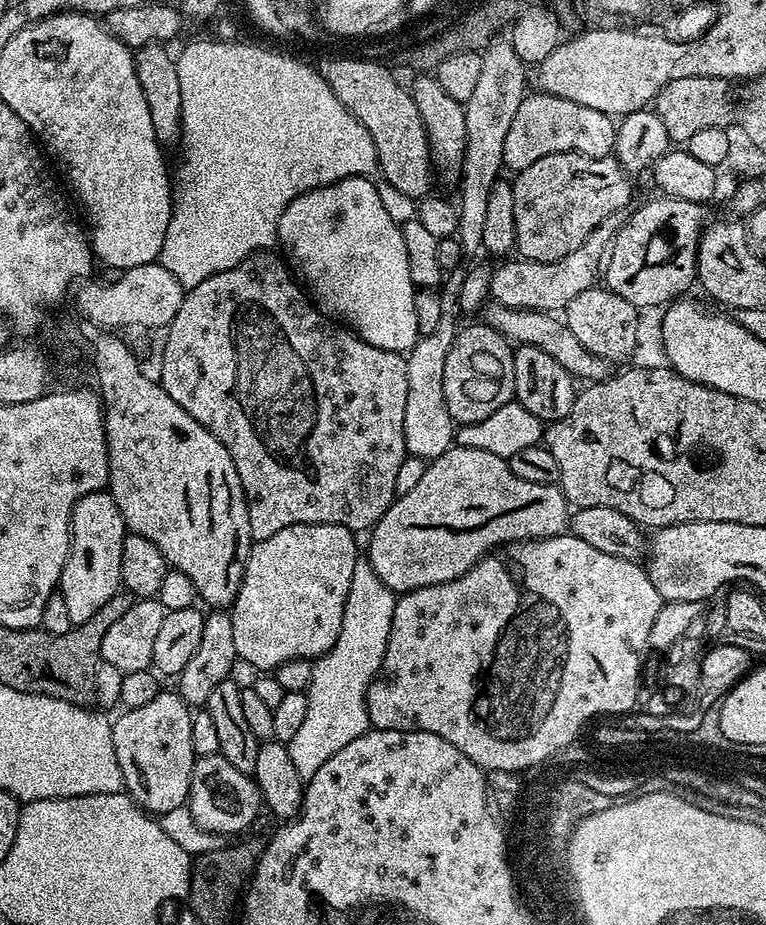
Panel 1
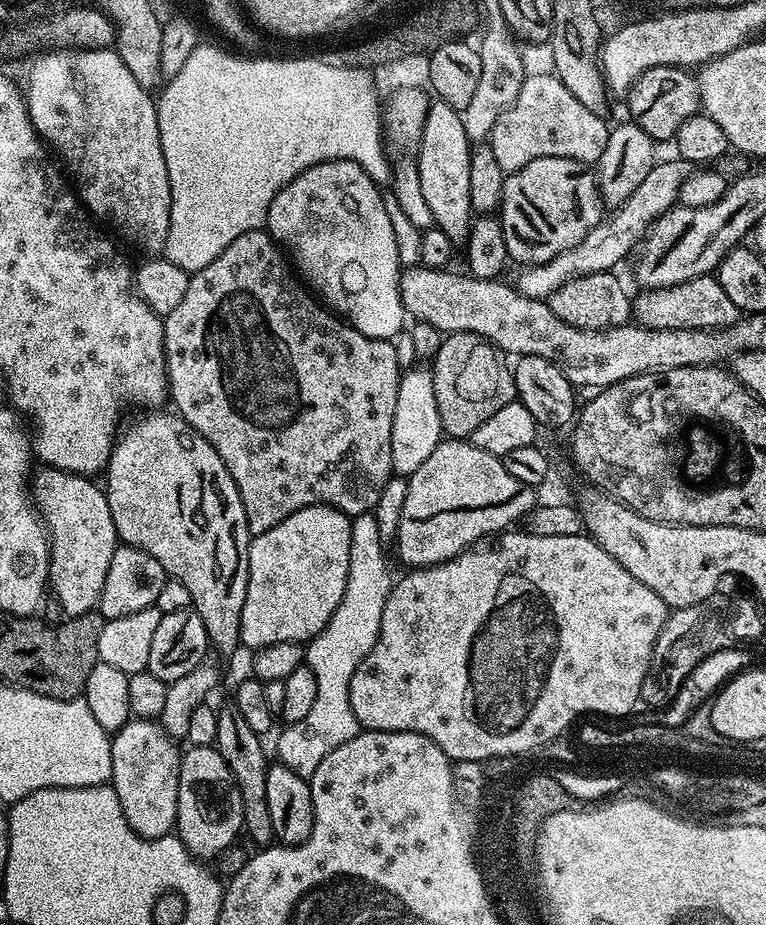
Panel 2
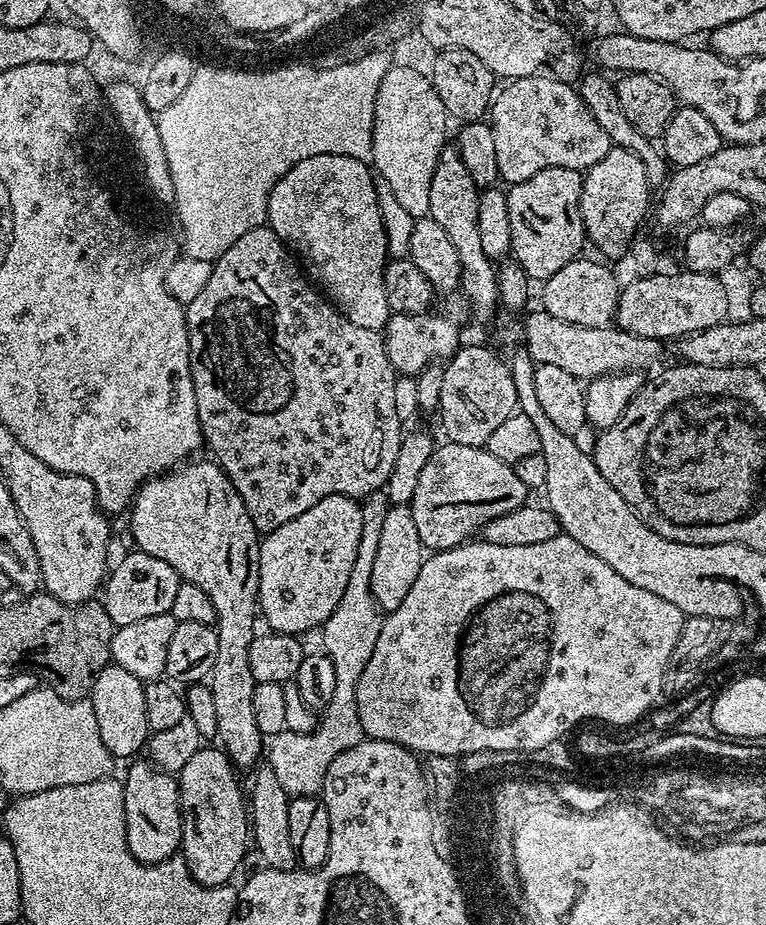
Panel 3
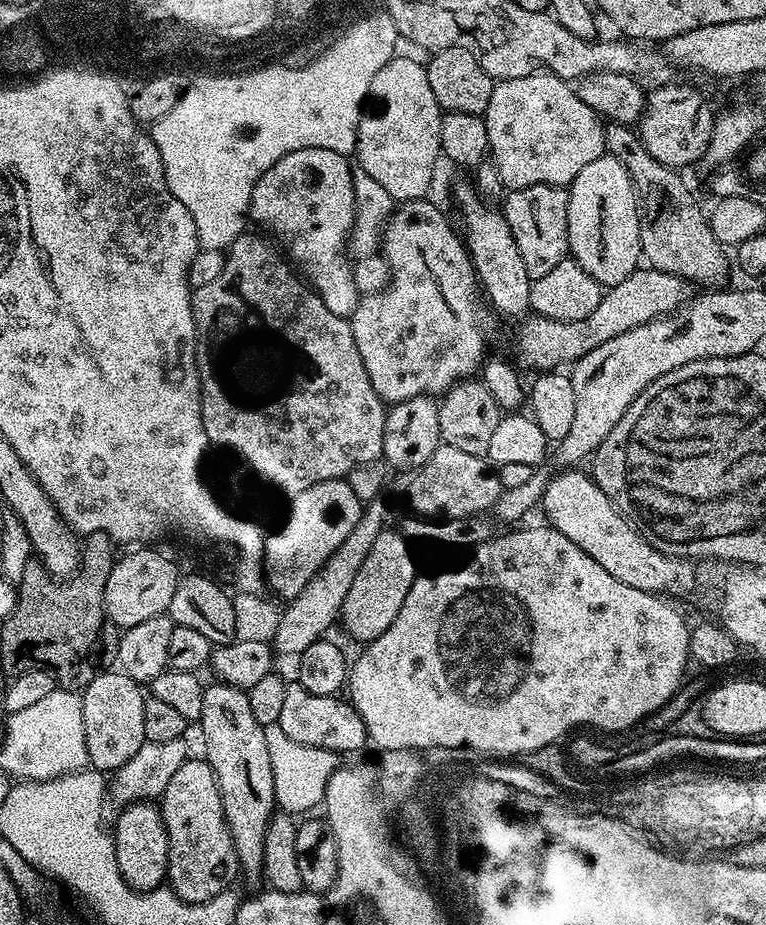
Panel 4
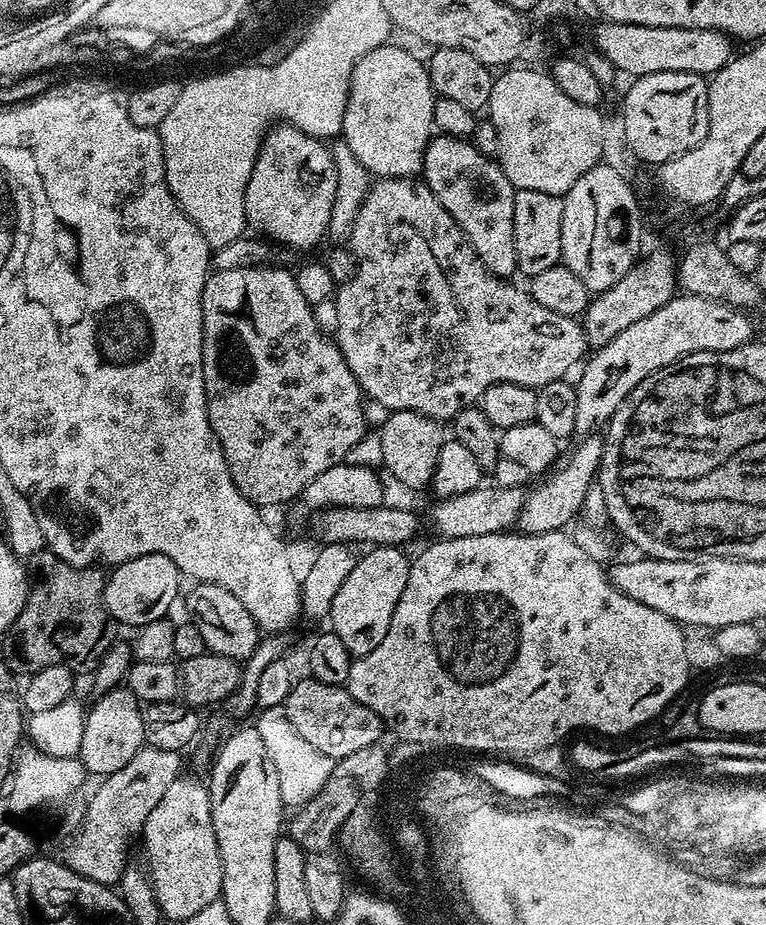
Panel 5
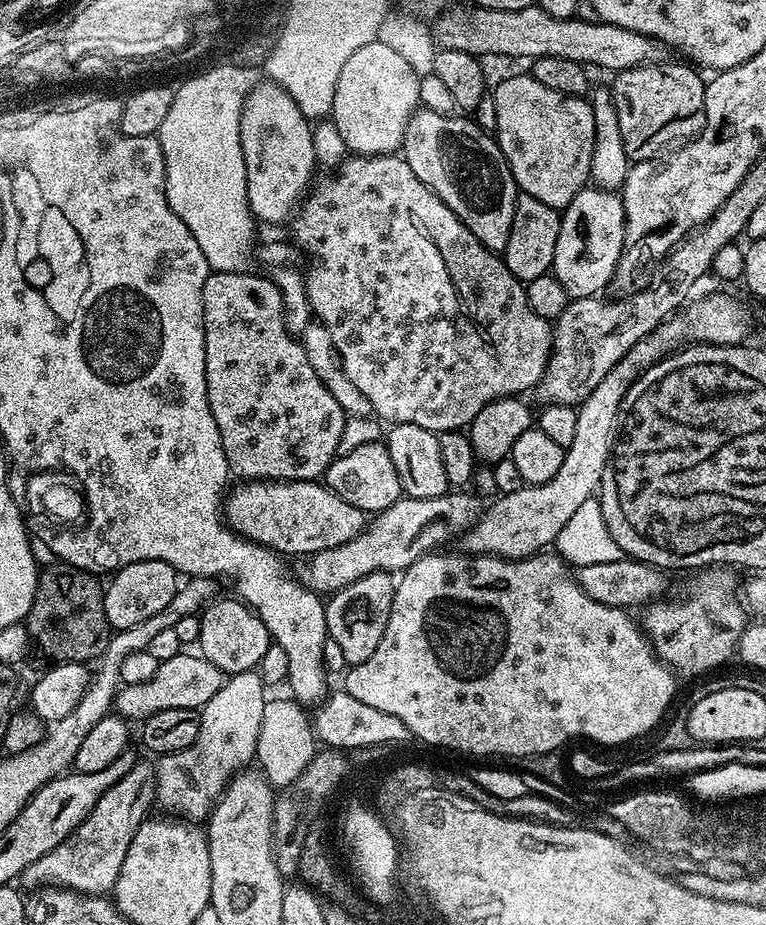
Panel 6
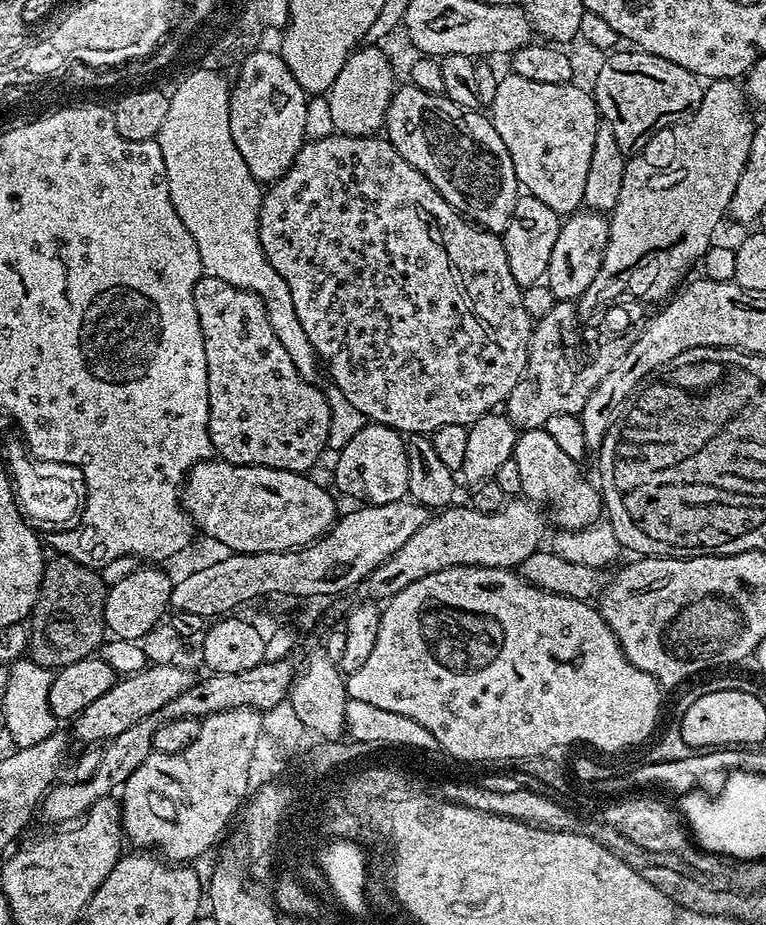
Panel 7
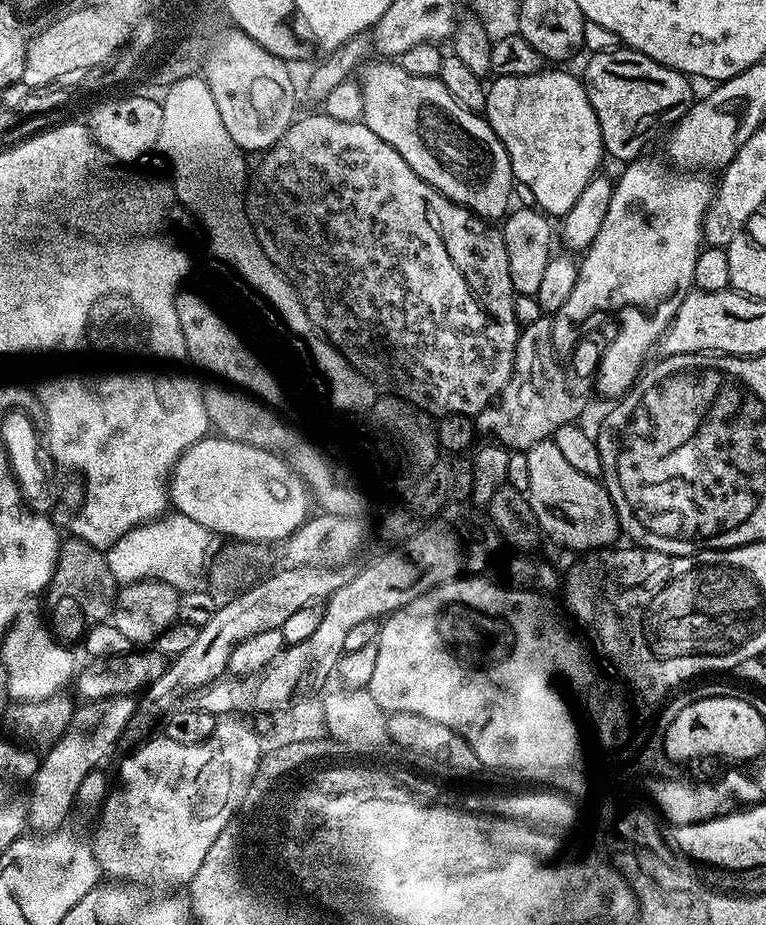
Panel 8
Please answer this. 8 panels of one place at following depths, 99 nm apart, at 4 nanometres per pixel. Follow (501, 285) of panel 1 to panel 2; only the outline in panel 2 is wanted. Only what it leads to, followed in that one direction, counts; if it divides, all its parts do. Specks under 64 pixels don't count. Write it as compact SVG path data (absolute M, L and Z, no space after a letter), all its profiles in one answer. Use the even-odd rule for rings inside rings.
M675 159L668 160L665 164L664 161L657 162L650 170L650 174L646 174L646 178L642 178L638 190L634 190L634 194L630 194L630 198L626 198L624 204L608 214L612 216L605 215L599 224L595 224L590 230L590 234L586 234L586 238L578 246L558 254L545 264L529 264L521 267L519 269L520 277L514 280L516 291L535 300L547 301L548 297L554 294L554 290L558 290L558 286L562 286L574 278L595 272L613 271L617 267L615 264L628 251L631 253L647 236L652 223L663 212L670 211L679 201L680 187L683 186L686 179L686 171L684 172L686 164L683 159Z

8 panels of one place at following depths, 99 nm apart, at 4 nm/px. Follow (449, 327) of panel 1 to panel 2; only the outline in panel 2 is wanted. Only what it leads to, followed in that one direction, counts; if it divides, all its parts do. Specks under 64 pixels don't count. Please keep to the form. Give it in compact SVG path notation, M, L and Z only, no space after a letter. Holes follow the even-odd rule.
M408 369L401 375L398 398L395 404L394 427L391 431L391 464L395 475L405 478L418 470L430 454L437 449L444 438L441 426L441 415L434 393L434 382L431 369Z

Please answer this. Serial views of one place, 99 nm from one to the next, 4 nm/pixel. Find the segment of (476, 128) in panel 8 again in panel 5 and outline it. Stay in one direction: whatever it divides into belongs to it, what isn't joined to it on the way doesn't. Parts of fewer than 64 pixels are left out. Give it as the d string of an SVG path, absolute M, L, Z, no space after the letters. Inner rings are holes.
M436 134L429 140L424 151L422 180L434 193L441 206L452 215L454 222L458 222L470 246L480 255L482 266L486 266L486 270L493 272L495 276L511 277L511 272L517 271L516 251L514 250L514 198L517 189L512 187L510 178L506 178L499 163L480 154L471 139Z

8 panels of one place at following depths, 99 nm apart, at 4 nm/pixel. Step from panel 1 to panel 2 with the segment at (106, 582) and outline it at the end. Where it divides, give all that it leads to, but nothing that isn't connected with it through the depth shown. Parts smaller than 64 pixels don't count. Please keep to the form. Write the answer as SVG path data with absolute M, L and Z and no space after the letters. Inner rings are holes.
M47 466L41 467L35 473L34 479L30 484L30 495L35 503L37 512L40 513L40 519L44 521L45 529L48 533L50 541L50 551L48 553L48 584L50 585L50 592L56 595L56 600L60 603L60 608L65 613L65 617L71 618L73 616L81 616L87 612L93 611L100 603L100 595L102 594L102 586L106 586L106 574L110 570L110 558L114 558L114 550L118 546L118 537L114 530L114 518L110 518L110 506L108 505L108 498L103 487L100 488L95 483L95 479L78 476L74 472L61 472L59 468L49 468Z

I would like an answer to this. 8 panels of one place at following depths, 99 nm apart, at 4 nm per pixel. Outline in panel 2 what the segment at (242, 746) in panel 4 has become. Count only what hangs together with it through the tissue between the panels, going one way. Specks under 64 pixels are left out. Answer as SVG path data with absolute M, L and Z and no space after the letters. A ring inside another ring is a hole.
M164 410L149 411L152 413L130 423L125 430L123 427L113 443L111 457L106 469L106 477L108 476L106 495L110 506L110 518L114 518L114 530L123 543L146 550L146 554L158 558L158 562L164 568L165 573L171 579L182 582L182 586L186 586L186 590L190 590L192 607L196 609L196 613L202 618L202 622L206 622L209 641L215 647L217 644L224 652L232 652L235 648L241 647L240 619L242 618L242 606L246 602L246 586L248 585L248 542L250 533L246 510L242 506L242 498L238 494L238 486L234 482L230 470L226 470L226 462L222 462L222 458L213 444L192 425L186 423L182 416L171 411L169 411L170 413L160 411Z

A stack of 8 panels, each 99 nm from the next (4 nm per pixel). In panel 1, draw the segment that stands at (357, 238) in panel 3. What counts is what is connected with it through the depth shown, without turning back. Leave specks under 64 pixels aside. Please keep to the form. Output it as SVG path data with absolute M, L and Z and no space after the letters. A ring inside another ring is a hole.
M347 176L332 184L323 184L321 188L301 192L288 203L286 210L282 210L282 218L276 223L276 234L279 247L284 247L283 255L289 261L296 260L302 280L304 275L303 283L310 292L312 287L311 295L333 317L341 316L336 318L370 342L370 346L408 354L421 337L415 313L418 288L412 282L401 225L390 218L386 206L382 206L380 188L374 181L366 176Z

